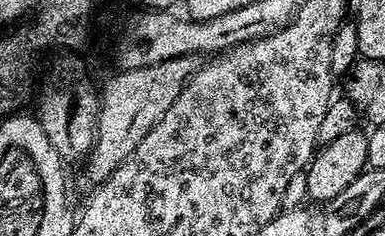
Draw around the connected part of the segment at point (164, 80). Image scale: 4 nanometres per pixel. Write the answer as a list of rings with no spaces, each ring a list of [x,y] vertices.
[[[198,56],[174,57],[145,67],[123,69],[120,72],[120,77],[115,77],[107,86],[102,86],[99,103],[99,124],[95,130],[95,143],[91,146],[89,154],[91,177],[95,180],[95,183],[106,181],[107,176],[133,152],[137,143],[141,143],[141,139],[145,139],[145,135],[149,135],[149,131],[153,131],[153,127],[165,115],[165,111],[169,111],[169,107],[173,107],[173,103],[177,103],[177,95],[181,95],[181,91],[187,86],[191,76],[200,67],[201,61]]]

